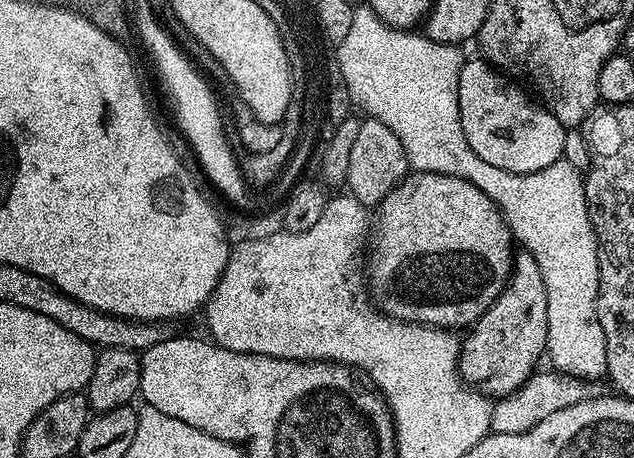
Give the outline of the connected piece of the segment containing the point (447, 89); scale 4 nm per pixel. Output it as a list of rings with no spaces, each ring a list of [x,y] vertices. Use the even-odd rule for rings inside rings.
[[[419,34],[415,40],[410,42],[410,66],[404,62],[408,60],[398,60],[400,52],[396,52],[396,60],[392,58],[380,58],[380,52],[376,54],[376,58],[352,58],[352,54],[336,54],[340,74],[344,74],[347,83],[347,94],[355,105],[360,104],[367,112],[369,119],[379,120],[384,122],[384,126],[388,126],[388,130],[392,130],[392,134],[396,134],[396,138],[400,138],[400,146],[404,146],[404,154],[406,155],[407,165],[414,172],[431,172],[432,174],[452,174],[456,178],[464,178],[468,182],[472,182],[472,186],[477,188],[482,187],[484,194],[488,194],[488,198],[492,198],[492,202],[502,212],[502,217],[506,220],[506,225],[510,227],[510,235],[519,245],[528,245],[528,251],[536,258],[536,266],[540,266],[540,274],[544,274],[544,290],[548,294],[548,310],[550,311],[550,322],[552,325],[552,352],[554,348],[554,364],[553,367],[559,372],[575,376],[581,380],[591,382],[597,381],[606,376],[606,343],[604,342],[604,330],[600,330],[600,318],[596,314],[596,298],[598,297],[598,243],[594,237],[592,230],[592,222],[588,218],[588,206],[586,205],[586,181],[583,173],[576,170],[576,166],[572,166],[564,159],[558,159],[550,166],[546,166],[542,170],[536,170],[534,173],[526,175],[514,175],[508,170],[494,168],[491,163],[484,162],[484,159],[477,156],[476,151],[468,144],[468,140],[464,134],[464,128],[461,125],[460,118],[460,102],[458,101],[457,83],[460,82],[460,72],[464,63],[463,49],[457,44],[441,44],[440,42],[432,42],[425,34]],[[506,192],[514,192],[514,200],[506,200]]]

